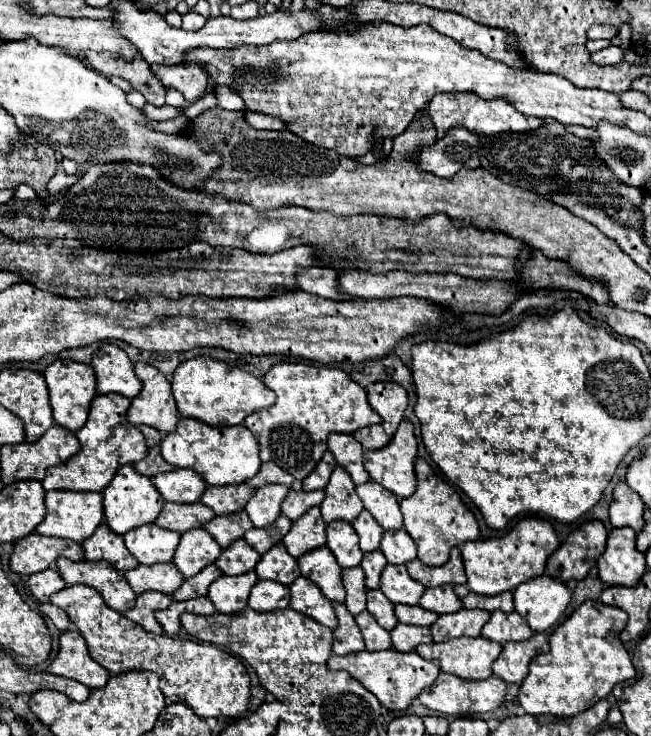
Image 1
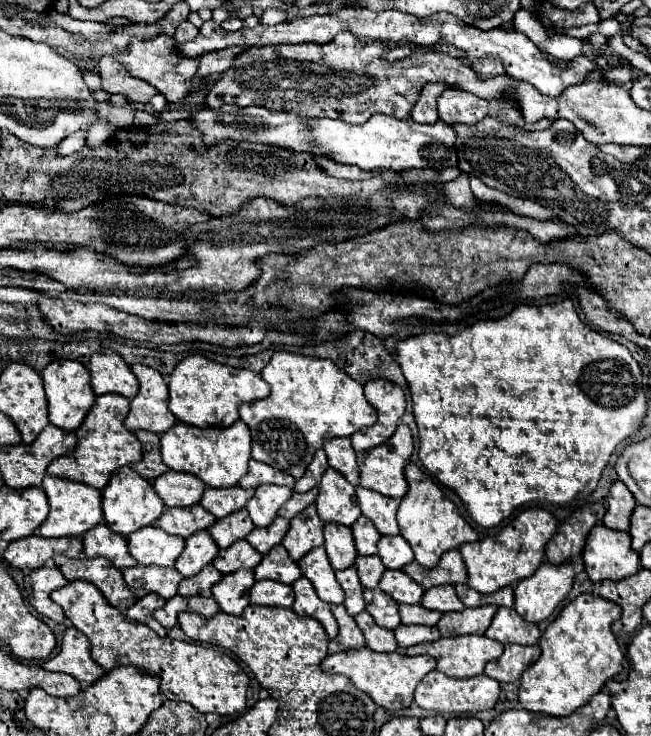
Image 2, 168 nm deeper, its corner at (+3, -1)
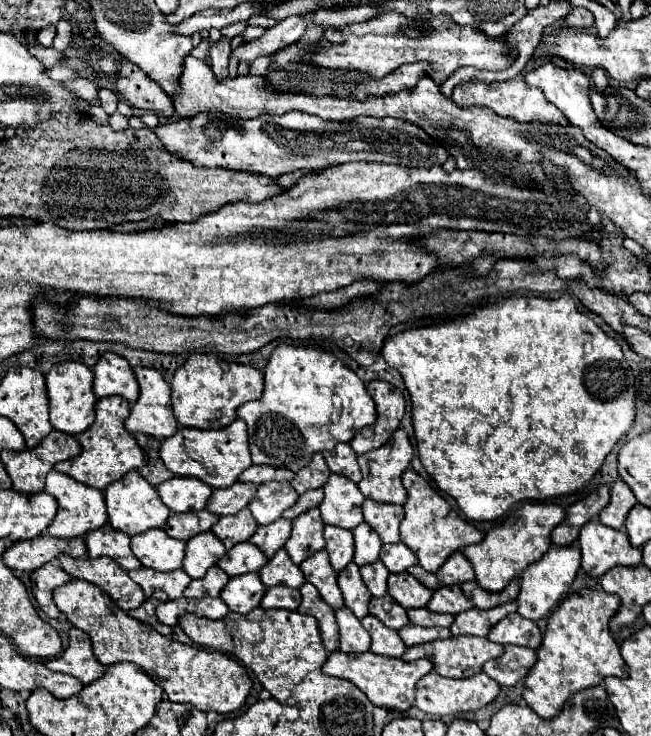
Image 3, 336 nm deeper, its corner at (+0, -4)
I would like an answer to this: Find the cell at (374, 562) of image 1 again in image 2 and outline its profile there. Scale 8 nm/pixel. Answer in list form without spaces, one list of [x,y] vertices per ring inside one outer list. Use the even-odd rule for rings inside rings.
[[[358,555],[356,557],[356,569],[358,569],[358,575],[360,575],[360,583],[362,587],[366,589],[374,589],[382,577],[382,573],[386,571],[382,559],[378,555],[368,555],[368,557],[362,557]]]

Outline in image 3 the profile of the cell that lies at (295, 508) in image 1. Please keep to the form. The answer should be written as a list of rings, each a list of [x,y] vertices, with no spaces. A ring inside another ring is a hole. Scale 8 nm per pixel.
[[[317,488],[317,490],[309,490],[309,492],[301,494],[299,500],[297,500],[291,508],[287,508],[287,510],[283,512],[283,518],[293,520],[293,518],[297,518],[299,514],[303,514],[303,512],[307,512],[307,510],[319,506],[321,500],[323,500],[323,490],[321,490],[321,488]]]

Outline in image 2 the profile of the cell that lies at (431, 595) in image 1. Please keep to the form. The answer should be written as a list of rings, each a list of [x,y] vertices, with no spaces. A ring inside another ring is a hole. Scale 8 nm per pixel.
[[[438,585],[438,587],[428,589],[424,593],[424,597],[422,597],[422,607],[432,609],[432,611],[440,611],[440,613],[446,613],[446,611],[462,611],[464,609],[464,605],[456,597],[452,585]]]

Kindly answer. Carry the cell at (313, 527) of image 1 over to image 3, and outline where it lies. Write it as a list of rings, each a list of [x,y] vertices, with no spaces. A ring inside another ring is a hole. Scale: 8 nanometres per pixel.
[[[319,508],[307,510],[297,520],[293,520],[293,532],[285,544],[285,550],[295,564],[301,564],[305,558],[325,548],[323,528],[325,524],[321,520]]]

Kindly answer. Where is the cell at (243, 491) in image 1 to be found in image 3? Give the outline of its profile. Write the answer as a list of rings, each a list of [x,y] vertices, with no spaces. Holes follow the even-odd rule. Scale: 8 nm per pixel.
[[[235,482],[233,486],[213,490],[213,494],[207,502],[207,510],[213,510],[213,514],[217,514],[217,516],[237,514],[253,500],[255,492],[257,492],[257,486],[249,484],[249,482]]]

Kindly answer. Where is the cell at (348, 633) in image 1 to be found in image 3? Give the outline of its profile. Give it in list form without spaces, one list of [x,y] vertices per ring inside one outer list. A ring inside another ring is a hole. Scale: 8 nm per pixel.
[[[349,608],[335,610],[335,618],[341,632],[341,646],[339,650],[345,654],[359,654],[367,652],[371,646],[369,632],[361,626],[361,622],[351,614]]]

